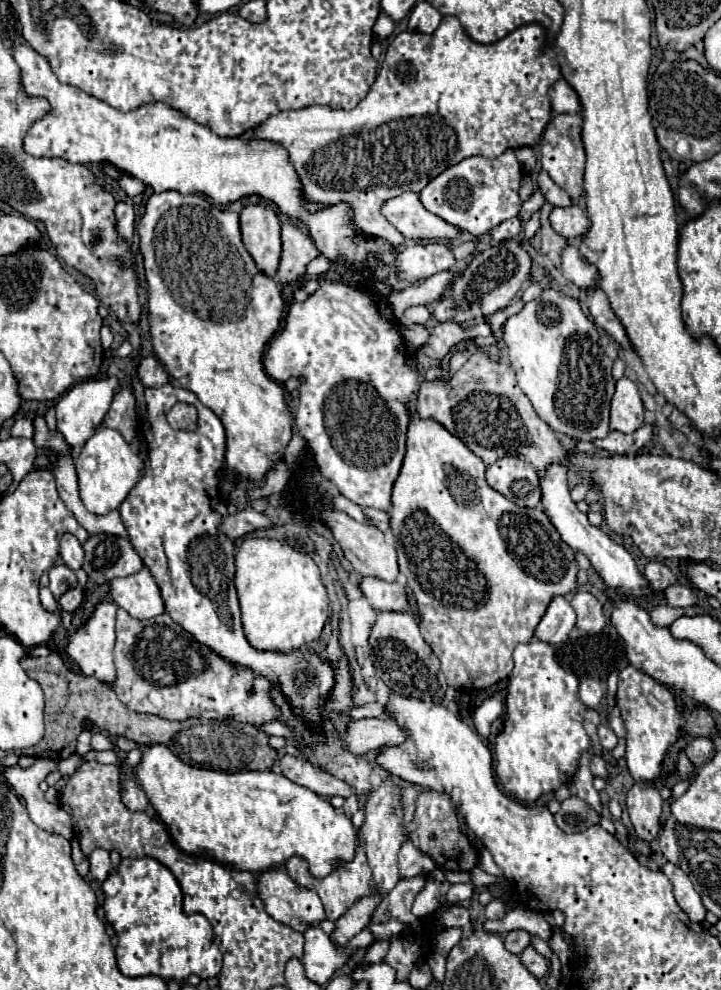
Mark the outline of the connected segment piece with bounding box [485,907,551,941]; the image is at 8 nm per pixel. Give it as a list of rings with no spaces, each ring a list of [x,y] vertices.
[[[511,909],[507,911],[507,915],[499,921],[485,921],[485,931],[492,933],[503,933],[515,931],[515,929],[525,929],[541,939],[549,939],[551,937],[551,927],[545,921],[543,913],[531,911],[531,909]]]

